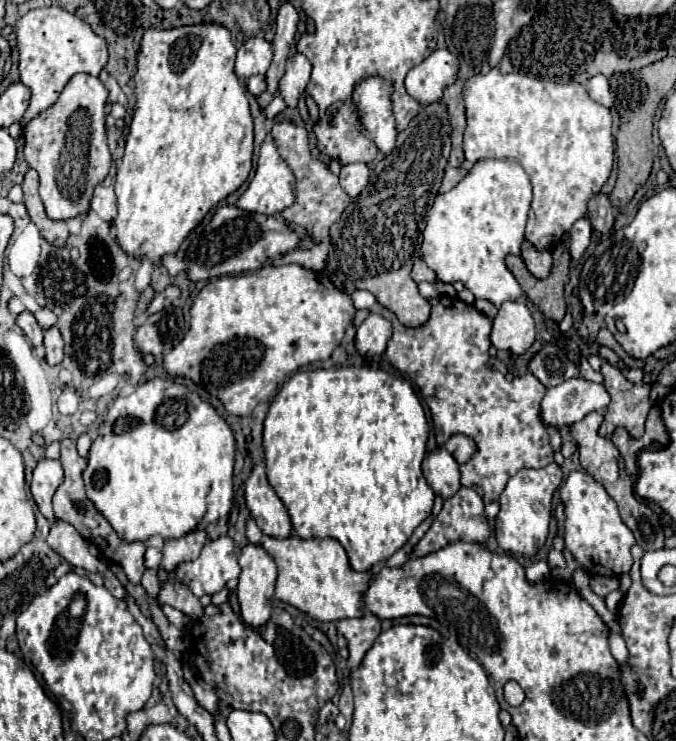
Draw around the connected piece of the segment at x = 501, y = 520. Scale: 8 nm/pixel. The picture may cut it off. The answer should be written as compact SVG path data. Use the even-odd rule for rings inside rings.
M551 463L543 469L521 469L513 475L499 497L499 515L495 517L495 537L499 547L509 555L533 557L545 543L551 519L551 497L561 485L561 467Z

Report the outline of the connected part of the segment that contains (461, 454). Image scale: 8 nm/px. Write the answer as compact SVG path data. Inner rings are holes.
M453 435L445 447L459 464L467 462L475 453L475 443L465 435Z

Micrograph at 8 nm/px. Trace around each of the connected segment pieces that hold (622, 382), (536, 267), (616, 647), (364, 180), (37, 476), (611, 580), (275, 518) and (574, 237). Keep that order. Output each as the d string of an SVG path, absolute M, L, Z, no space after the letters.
M603 363L601 373L605 377L603 385L607 393L611 395L611 403L607 407L599 433L603 437L611 437L617 427L625 427L633 437L643 437L645 419L651 409L651 403L649 403L651 385L649 383L641 383L641 385L629 383L625 375L609 363Z
M525 241L521 247L521 257L533 277L537 277L537 279L549 277L549 271L551 271L551 253L549 251L537 251L531 243Z
M611 631L609 643L611 643L611 653L613 653L613 657L617 659L617 663L625 667L625 659L629 659L629 651L627 651L627 647L625 647L625 641L623 641L617 633Z
M351 163L351 165L345 165L341 169L341 175L339 175L339 181L341 181L341 187L343 191L355 199L369 183L369 169L365 163Z
M41 459L41 461L37 463L37 467L33 469L31 493L33 493L33 499L35 499L41 515L43 515L49 523L55 521L51 499L53 499L57 487L61 485L61 479L63 479L63 467L61 467L59 461Z
M595 575L595 577L591 577L591 589L599 597L605 597L607 593L619 589L619 579L617 577L601 577L601 575Z
M263 463L253 467L249 475L245 483L245 499L253 519L257 521L265 535L275 539L287 539L291 535L293 527L289 513L281 499L277 497L277 493L273 491L273 487L267 483Z
M579 219L573 229L569 231L569 251L573 259L581 259L585 249L589 247L591 241L591 225L589 219Z

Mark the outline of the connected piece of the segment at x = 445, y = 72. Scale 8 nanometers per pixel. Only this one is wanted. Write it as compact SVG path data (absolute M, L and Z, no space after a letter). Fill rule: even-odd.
M435 49L423 63L407 73L405 89L421 105L441 101L445 87L457 81L459 61L447 49Z

